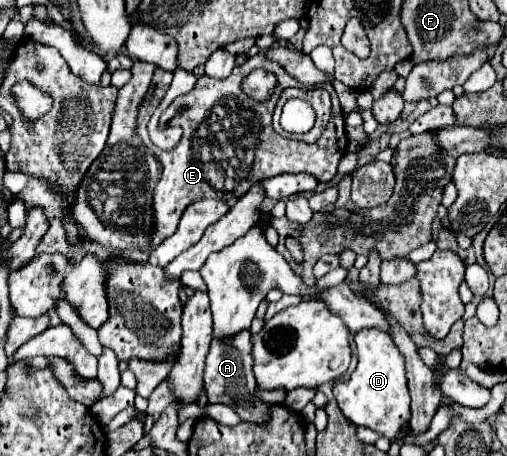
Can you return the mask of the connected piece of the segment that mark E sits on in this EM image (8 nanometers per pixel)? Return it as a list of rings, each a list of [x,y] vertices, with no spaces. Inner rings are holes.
[[[262,52],[256,54],[254,58],[246,60],[242,66],[236,66],[234,72],[224,78],[224,80],[214,80],[210,76],[202,76],[198,78],[196,82],[196,88],[186,94],[188,96],[188,110],[186,110],[186,126],[184,128],[184,134],[180,138],[180,154],[156,154],[158,160],[162,162],[162,178],[156,186],[156,192],[154,192],[154,236],[152,236],[152,246],[146,250],[146,252],[120,252],[116,250],[122,258],[128,258],[132,262],[146,262],[150,252],[166,238],[166,236],[172,236],[176,232],[176,226],[178,226],[178,220],[182,216],[182,212],[202,200],[202,198],[214,198],[214,200],[224,200],[224,202],[230,202],[234,198],[240,198],[244,196],[244,186],[250,186],[250,184],[256,184],[256,182],[262,182],[264,178],[270,178],[270,176],[278,176],[278,174],[300,174],[300,172],[306,172],[310,176],[314,176],[318,182],[332,182],[336,172],[338,172],[338,164],[346,152],[346,146],[348,146],[348,138],[346,138],[346,130],[344,130],[344,116],[342,116],[342,108],[340,108],[340,102],[336,98],[336,92],[330,84],[324,84],[324,88],[330,92],[332,96],[332,104],[334,104],[334,116],[330,118],[322,138],[316,142],[316,144],[306,144],[306,142],[298,142],[298,140],[286,140],[286,138],[280,138],[274,128],[272,128],[272,112],[276,106],[276,102],[279,98],[277,92],[274,92],[268,99],[268,104],[254,104],[254,100],[246,100],[246,96],[242,96],[238,84],[242,80],[242,76],[246,76],[246,72],[252,72],[254,68],[270,68],[276,66],[276,62],[262,62],[262,60],[268,60]]]

